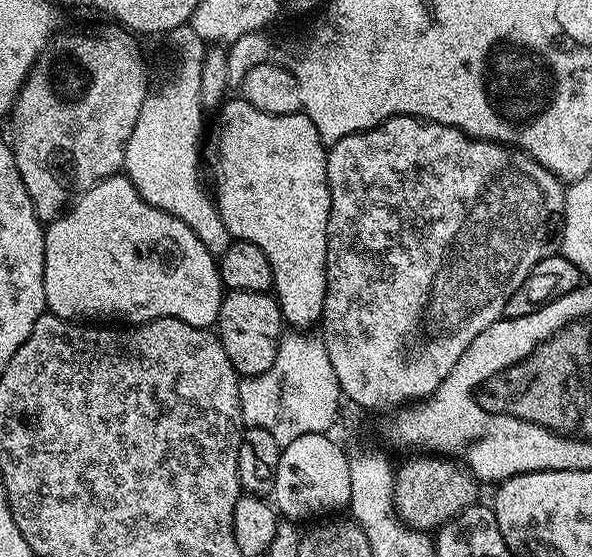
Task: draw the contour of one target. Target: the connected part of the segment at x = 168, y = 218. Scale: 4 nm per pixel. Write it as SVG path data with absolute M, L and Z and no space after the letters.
M126 174L110 175L109 178L101 180L97 185L93 185L83 192L70 204L66 213L46 224L43 236L45 237L45 273L43 274L45 277L45 301L50 314L72 321L115 321L111 319L120 319L123 322L120 324L123 325L151 323L155 319L180 319L185 321L185 325L208 329L214 328L218 324L225 288L223 279L219 276L216 256L212 255L211 250L199 240L197 233L193 233L193 229L189 229L189 225L185 225L185 221L149 205L149 201L145 201L145 197L141 197L141 193L137 193L137 189L131 184L131 180L127 178Z

